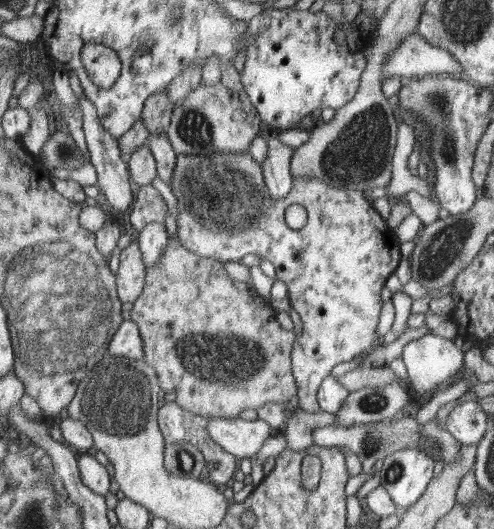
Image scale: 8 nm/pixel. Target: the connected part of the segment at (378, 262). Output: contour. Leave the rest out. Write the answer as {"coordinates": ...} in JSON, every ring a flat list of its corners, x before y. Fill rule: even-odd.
{"coordinates":[[248,150,226,154,221,151,205,155,177,154,169,187,180,207,176,223,178,237,184,247,197,254,209,254,209,258,221,262,256,254,275,266,276,276,287,285,290,304,303,322,302,334,292,350,296,385,299,387,296,394,298,406,305,412,320,412,318,389,331,370,367,349,374,350,385,344,377,333,377,326,383,284,401,260,397,236,389,230,386,220,363,198,361,191,331,187,314,176,293,176,289,195,273,201,273,194,265,183,264,166,250,156],[294,204,303,206,309,216,307,223,298,230,285,223,285,210]]}

